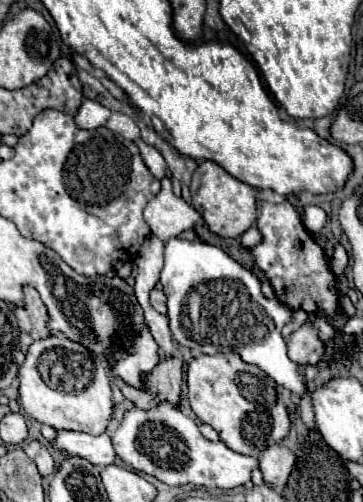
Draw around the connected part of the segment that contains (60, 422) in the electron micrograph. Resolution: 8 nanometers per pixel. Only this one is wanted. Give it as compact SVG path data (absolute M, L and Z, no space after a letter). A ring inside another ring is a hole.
M64 335L34 341L18 371L18 379L20 405L38 423L58 431L84 431L90 435L102 435L108 429L114 411L108 369L102 357L94 355L84 345L70 341Z

